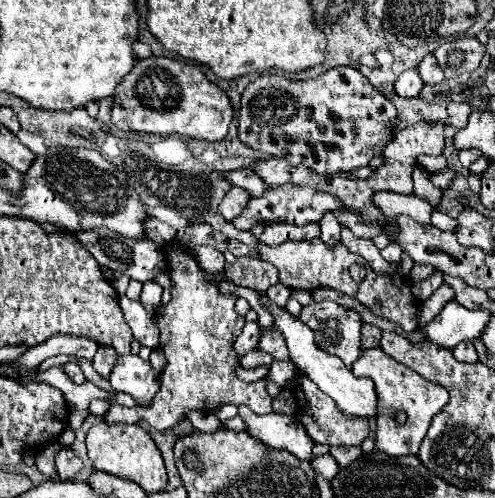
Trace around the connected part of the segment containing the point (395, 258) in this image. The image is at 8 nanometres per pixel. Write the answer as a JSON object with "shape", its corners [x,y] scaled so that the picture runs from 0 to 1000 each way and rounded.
{"shape":[[[784,490],[776,502],[768,502],[768,510],[784,530],[804,530],[812,518],[812,506],[808,498],[800,498],[800,490]]]}

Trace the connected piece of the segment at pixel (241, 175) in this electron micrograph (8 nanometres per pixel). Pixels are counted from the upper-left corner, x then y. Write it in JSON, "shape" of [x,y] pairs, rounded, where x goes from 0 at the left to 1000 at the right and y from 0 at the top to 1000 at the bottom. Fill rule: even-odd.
{"shape":[[[481,337],[481,341],[469,341],[465,353],[457,353],[461,365],[469,373],[485,373],[493,378],[505,394],[525,394],[533,390],[533,378],[541,378],[517,349],[509,349],[501,337]]]}

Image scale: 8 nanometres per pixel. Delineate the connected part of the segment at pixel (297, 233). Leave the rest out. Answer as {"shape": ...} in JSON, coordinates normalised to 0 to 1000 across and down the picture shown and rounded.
{"shape":[[[545,450],[533,458],[529,474],[521,478],[525,490],[541,494],[566,494],[586,482],[626,482],[646,474],[642,450],[614,450],[614,454],[590,454],[590,450]]]}

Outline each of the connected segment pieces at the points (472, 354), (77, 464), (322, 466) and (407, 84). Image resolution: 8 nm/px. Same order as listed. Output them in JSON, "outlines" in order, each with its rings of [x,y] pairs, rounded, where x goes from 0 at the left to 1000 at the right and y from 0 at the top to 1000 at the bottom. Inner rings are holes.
{"outlines":[[[[937,687],[937,691],[925,691],[917,703],[913,703],[917,719],[929,723],[929,727],[962,727],[966,715],[962,715],[962,703],[958,703],[958,691],[954,687]]],[[[129,896],[121,908],[113,908],[113,916],[109,916],[109,936],[113,936],[117,960],[121,960],[121,964],[137,964],[137,960],[149,956],[154,948],[162,948],[166,924],[145,908],[145,900]]],[[[655,912],[655,916],[638,916],[634,924],[630,924],[630,940],[638,944],[638,948],[646,948],[659,964],[671,964],[671,956],[679,956],[679,948],[687,944],[687,936],[683,936],[683,928],[667,916],[667,912]]],[[[820,141],[804,153],[804,161],[796,165],[796,185],[812,197],[836,197],[844,193],[848,177],[853,177],[853,161],[840,153],[840,141]]]]}

